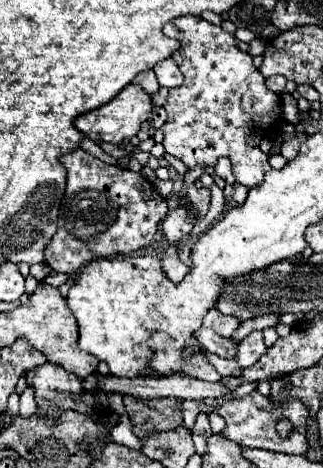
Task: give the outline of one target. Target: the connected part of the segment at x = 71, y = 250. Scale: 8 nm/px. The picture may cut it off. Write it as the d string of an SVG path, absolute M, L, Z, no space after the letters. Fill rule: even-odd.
M80 148L62 154L60 162L68 172L68 182L58 210L58 230L44 248L46 264L54 272L74 274L94 258L130 254L152 242L158 224L168 214L168 204L140 172L106 164Z

